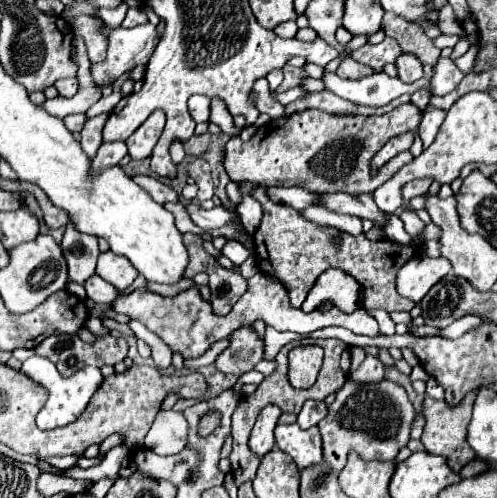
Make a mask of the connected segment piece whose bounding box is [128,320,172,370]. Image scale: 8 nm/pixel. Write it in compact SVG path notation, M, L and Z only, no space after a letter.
M130 320L128 326L134 330L134 334L136 334L140 340L144 340L144 342L152 348L152 358L154 358L156 366L158 366L160 370L170 368L170 362L172 362L172 350L170 350L170 348L168 348L156 334L152 334L148 328L144 328L144 324L140 324L138 320Z

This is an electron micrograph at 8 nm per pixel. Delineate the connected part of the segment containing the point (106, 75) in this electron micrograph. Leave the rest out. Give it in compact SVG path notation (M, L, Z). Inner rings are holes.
M126 4L118 6L118 8L114 8L114 10L98 10L98 16L110 26L110 36L108 36L108 40L110 40L108 56L106 56L104 62L92 64L92 76L94 76L94 82L96 82L100 88L106 86L106 84L112 84L112 82L114 82L120 74L124 74L126 70L132 70L134 66L146 64L146 62L150 60L150 54L154 52L154 48L156 48L156 44L158 44L156 24L158 24L160 18L154 14L151 8L148 6L144 7L147 7L145 11L148 18L150 18L150 22L148 22L148 24L142 24L142 26L136 26L136 28L130 28L130 30L126 30L126 28L120 26L120 22L124 20L124 14L126 14L126 10L128 10Z

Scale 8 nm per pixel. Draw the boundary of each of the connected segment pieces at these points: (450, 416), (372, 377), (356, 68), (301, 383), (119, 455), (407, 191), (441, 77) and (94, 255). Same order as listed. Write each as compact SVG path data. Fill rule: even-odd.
M478 390L468 392L466 398L458 406L450 406L446 402L434 400L430 396L426 396L424 402L422 402L422 414L426 418L426 426L424 426L424 434L422 434L420 440L422 440L422 444L426 446L426 450L430 454L442 454L442 456L446 456L450 460L450 468L454 472L460 472L460 468L474 458L474 450L466 442L466 428L468 428L468 422L470 422L472 402L474 402L476 394L478 394Z
M366 356L366 360L348 378L356 384L372 384L384 380L384 364L374 356Z
M346 58L340 68L337 69L336 74L346 80L360 80L364 76L370 76L374 70L370 70L368 66L362 66L360 62L354 62L354 58Z
M300 346L290 352L290 384L296 388L308 388L314 384L318 370L322 366L322 356L318 346Z
M124 444L112 448L112 450L106 454L106 458L102 460L102 464L84 470L84 478L88 478L90 482L98 482L98 480L102 480L102 478L116 480L116 478L119 478L122 461L128 456L128 452L130 452L130 450L126 450Z
M422 178L422 180L410 180L410 182L406 182L406 186L402 186L402 200L408 202L408 200L412 200L412 198L418 196L418 194L426 194L430 184L432 184L430 178Z
M440 58L438 64L434 66L434 78L432 78L432 92L436 96L444 96L448 92L452 92L460 80L464 78L464 74L454 66L452 60L448 58Z
M66 226L64 238L62 238L62 252L68 262L68 276L76 284L84 284L86 278L90 278L96 270L98 260L98 238L92 234L78 234L74 226Z

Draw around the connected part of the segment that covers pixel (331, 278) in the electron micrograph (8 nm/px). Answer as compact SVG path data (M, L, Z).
M328 268L308 292L302 310L312 312L322 302L332 302L342 312L354 312L360 308L360 284L344 270Z

